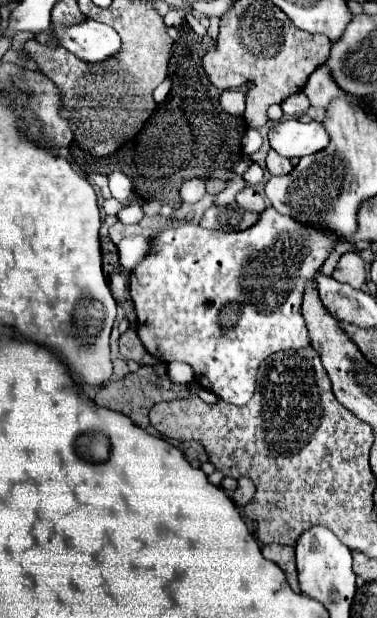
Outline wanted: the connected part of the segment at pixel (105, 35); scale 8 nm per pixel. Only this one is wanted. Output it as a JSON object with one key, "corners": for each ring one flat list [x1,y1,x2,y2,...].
{"corners":[[85,19,75,25,51,25,47,31,61,47,87,63,105,61,121,49,117,31,93,19]]}

